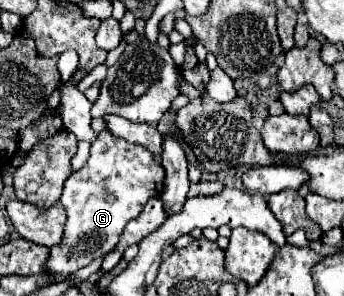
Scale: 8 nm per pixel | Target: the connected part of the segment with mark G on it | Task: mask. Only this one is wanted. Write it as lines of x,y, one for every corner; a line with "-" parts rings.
102,130
90,146
88,162
64,182
60,202
68,220
62,242
50,248
48,270
70,276
92,260
112,252
124,226
142,212
148,198
158,196
160,192
164,192
164,168
162,164
156,164
152,152

